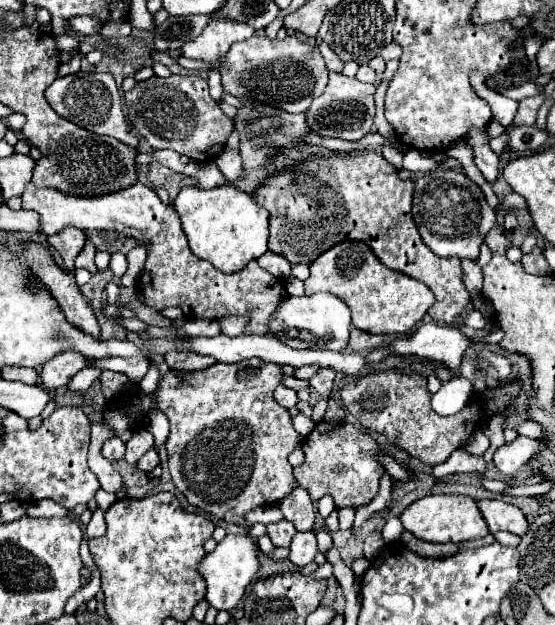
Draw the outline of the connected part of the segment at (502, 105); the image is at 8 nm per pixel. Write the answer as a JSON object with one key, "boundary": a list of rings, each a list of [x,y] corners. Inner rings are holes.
{"boundary":[[[470,74],[470,80],[472,80],[472,86],[476,88],[478,96],[482,96],[482,98],[486,98],[490,102],[494,120],[498,120],[502,126],[510,126],[512,120],[514,120],[514,114],[518,110],[518,102],[514,102],[514,100],[510,100],[510,98],[498,94],[498,92],[492,92],[490,88],[486,88],[480,74]]]}

